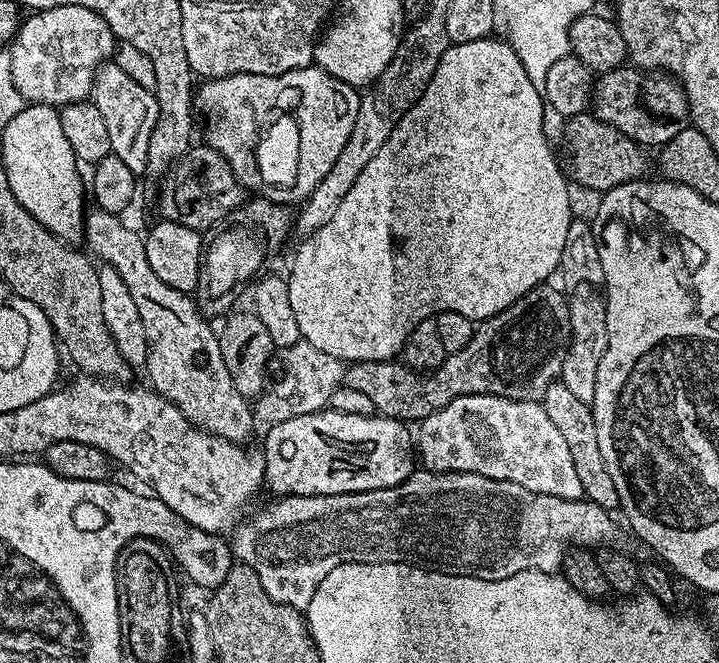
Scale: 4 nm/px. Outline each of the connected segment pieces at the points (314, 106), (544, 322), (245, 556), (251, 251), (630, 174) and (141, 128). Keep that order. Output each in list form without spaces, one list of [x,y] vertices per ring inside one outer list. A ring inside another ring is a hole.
[[[315,66],[290,70],[281,76],[234,74],[217,80],[205,79],[201,84],[204,85],[201,88],[199,85],[194,100],[199,112],[206,114],[208,128],[212,132],[244,136],[247,132],[255,133],[265,121],[277,114],[295,116],[300,135],[298,191],[305,198],[315,190],[318,182],[322,182],[322,178],[326,178],[326,174],[330,174],[330,166],[334,166],[338,154],[342,154],[342,146],[346,146],[346,138],[350,138],[350,130],[354,130],[354,118],[358,118],[361,93]]]
[[[552,286],[530,290],[522,294],[518,302],[506,306],[506,310],[494,314],[489,320],[479,321],[470,343],[463,350],[447,353],[440,368],[433,368],[427,374],[421,374],[417,369],[409,368],[396,358],[378,362],[358,360],[345,367],[343,387],[356,390],[358,394],[366,394],[379,415],[389,416],[391,420],[401,422],[425,420],[454,398],[463,396],[505,396],[508,400],[543,401],[548,387],[559,381],[562,362],[570,346],[569,297],[563,296],[556,288],[548,287]]]
[[[416,470],[406,478],[406,482],[382,490],[366,490],[365,492],[334,494],[333,496],[282,496],[273,499],[273,501],[273,504],[266,505],[253,520],[248,520],[245,524],[237,526],[236,533],[230,536],[230,547],[233,557],[237,561],[243,562],[246,566],[250,566],[250,570],[254,570],[254,574],[258,576],[258,582],[267,596],[274,598],[274,602],[301,610],[307,609],[310,598],[316,587],[322,582],[322,578],[326,578],[326,574],[330,574],[330,570],[343,564],[414,564],[418,568],[431,568],[433,572],[445,572],[451,576],[473,576],[483,580],[501,580],[531,568],[539,572],[556,572],[563,565],[566,557],[564,544],[576,544],[572,546],[592,550],[595,544],[612,544],[616,540],[616,524],[608,517],[611,516],[609,509],[598,506],[592,500],[587,498],[563,500],[562,498],[554,498],[550,494],[533,494],[530,490],[518,486],[518,482],[495,480],[473,472]]]
[[[267,198],[259,199],[245,199],[233,212],[226,214],[226,218],[207,229],[203,237],[194,299],[205,318],[220,318],[233,311],[235,304],[232,303],[235,302],[240,287],[244,283],[247,285],[257,275],[255,272],[263,266],[264,259],[271,252],[278,251],[287,242],[288,231],[293,231],[294,216],[293,213],[288,213],[289,209],[285,205],[275,204]]]
[[[588,112],[567,117],[562,147],[568,151],[567,175],[575,183],[577,180],[582,187],[593,188],[596,194],[603,194],[614,186],[622,186],[631,180],[641,179],[647,173],[644,172],[648,168],[648,160],[644,157],[645,149],[630,138],[626,138],[622,130],[614,130],[614,126],[602,122]]]
[[[105,62],[96,69],[96,75],[92,78],[90,99],[98,106],[98,111],[106,122],[112,155],[122,158],[122,162],[126,162],[132,172],[143,173],[148,166],[150,130],[154,130],[154,122],[158,118],[155,96],[150,90],[138,86],[138,82],[133,82],[123,70],[118,70],[115,62]]]

